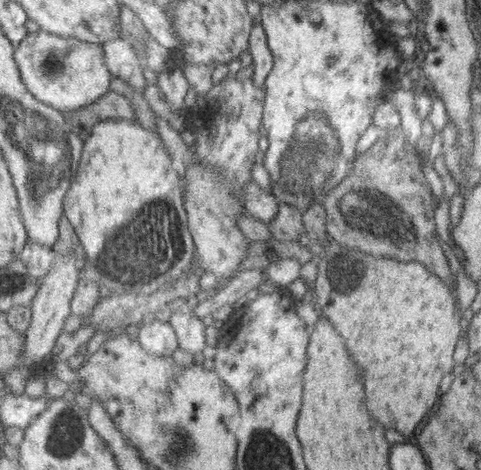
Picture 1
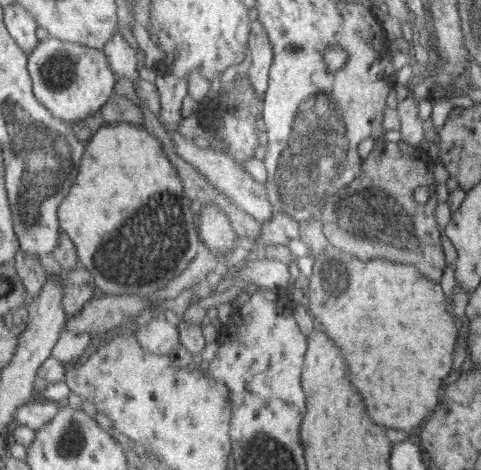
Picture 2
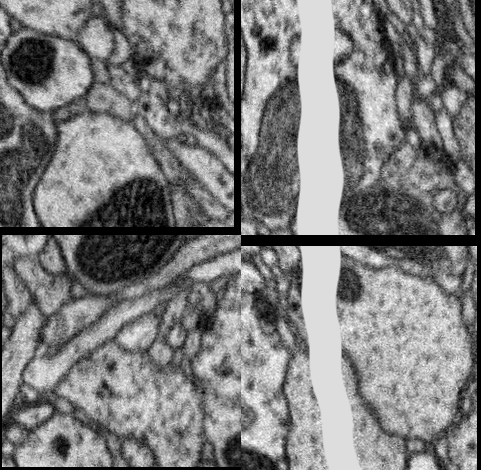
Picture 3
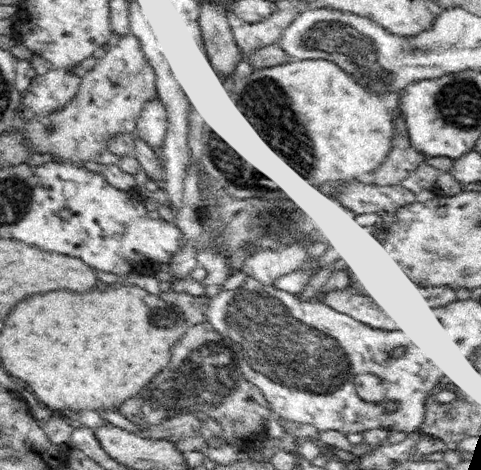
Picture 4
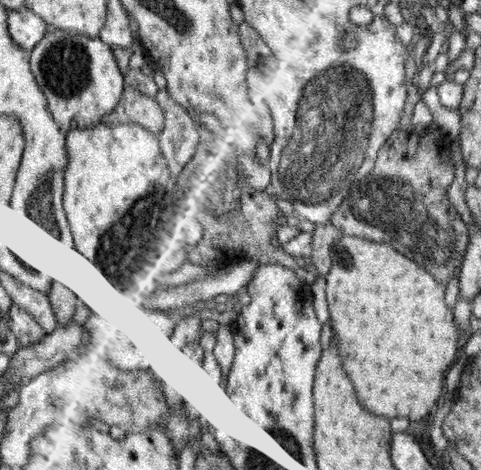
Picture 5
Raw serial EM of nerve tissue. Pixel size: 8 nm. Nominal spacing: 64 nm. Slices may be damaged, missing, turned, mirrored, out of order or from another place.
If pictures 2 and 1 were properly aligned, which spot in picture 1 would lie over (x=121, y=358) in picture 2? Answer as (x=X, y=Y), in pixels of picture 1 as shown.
(x=121, y=360)

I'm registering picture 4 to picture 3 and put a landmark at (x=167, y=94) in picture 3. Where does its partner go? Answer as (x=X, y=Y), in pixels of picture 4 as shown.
(x=397, y=214)

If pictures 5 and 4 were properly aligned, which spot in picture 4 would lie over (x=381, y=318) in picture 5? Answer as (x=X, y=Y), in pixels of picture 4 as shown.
(x=98, y=334)

